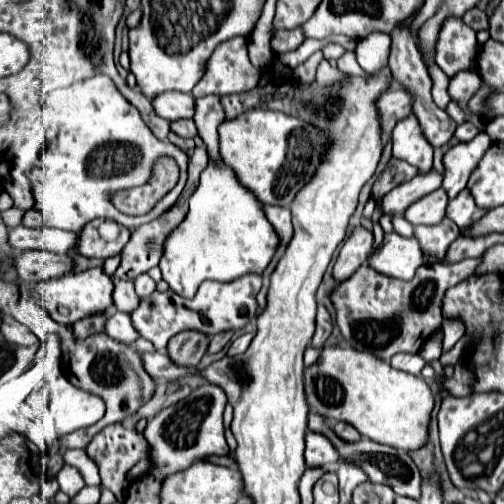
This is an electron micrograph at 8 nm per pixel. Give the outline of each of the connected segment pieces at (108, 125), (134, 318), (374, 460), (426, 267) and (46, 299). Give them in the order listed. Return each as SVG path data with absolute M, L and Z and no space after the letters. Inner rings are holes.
M93 76L67 88L59 88L49 94L49 108L59 124L59 142L43 150L37 174L31 174L35 208L43 214L45 226L79 232L95 218L109 218L133 230L155 220L175 204L187 180L187 154L167 140L157 140L147 124L143 124L135 106L131 106L115 88L111 78ZM159 156L171 156L179 164L181 176L175 188L143 216L127 216L119 212L109 202L109 194L115 188L125 190L145 184Z
M243 274L243 278L235 282L215 282L207 280L199 286L197 294L193 298L181 298L173 290L167 292L155 292L147 298L139 298L139 306L129 314L135 330L139 330L139 336L149 340L155 350L167 350L167 342L171 336L175 336L181 330L199 330L205 334L219 334L225 330L239 330L243 328L249 318L257 312L255 296L261 290L263 276L261 274Z
M311 414L309 418L309 428L315 430L315 432L323 432L333 444L335 448L339 450L339 456L343 460L351 460L355 464L359 464L365 474L369 476L371 482L375 484L385 484L385 486L391 486L395 490L397 496L407 496L407 498L413 498L413 500L419 500L419 490L421 490L421 474L417 470L417 466L413 464L413 460L409 458L409 454L405 450L397 450L397 448L391 448L391 446L383 446L383 444L375 444L373 440L359 440L359 442L343 442L341 438L337 438L333 434L331 428L327 428L327 418L319 416L319 414Z
M481 258L461 260L457 264L429 262L429 264L423 264L415 272L415 276L407 282L389 278L389 276L381 276L367 266L361 266L351 278L339 282L337 288L331 292L331 302L335 308L335 324L341 330L343 344L349 348L355 348L355 350L371 352L373 356L377 356L381 360L389 360L397 352L419 352L423 342L427 342L427 338L431 334L435 334L443 324L443 308L441 308L443 294L451 286L457 286L459 282L463 282L463 278L471 278L471 274L475 274L479 264L481 264Z
M103 266L89 268L89 270L79 272L79 274L71 272L71 274L65 274L63 278L39 282L35 290L37 290L37 296L39 296L39 304L43 308L47 308L49 316L55 322L61 322L61 324L73 324L73 322L77 322L77 320L81 320L89 314L97 314L97 312L109 310L113 306L113 298L111 298L113 282L105 274Z

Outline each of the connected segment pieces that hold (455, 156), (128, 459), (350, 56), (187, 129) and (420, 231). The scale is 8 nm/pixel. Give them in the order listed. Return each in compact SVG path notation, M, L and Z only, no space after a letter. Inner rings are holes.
M481 132L471 142L461 142L445 154L445 158L443 158L443 164L445 164L443 188L449 196L449 200L453 200L467 186L469 174L479 164L483 152L489 146L491 146L491 138L485 132Z
M113 424L103 428L85 448L87 456L97 464L99 468L99 476L103 480L103 484L111 486L111 492L117 496L119 502L125 500L125 490L127 490L127 482L125 482L125 474L145 456L149 456L149 446L147 440L143 438L143 434L137 434L137 430L131 428L123 428L123 424Z
M345 52L339 60L337 60L337 66L339 66L339 70L341 72L345 72L345 74L349 74L349 76L367 76L363 70L361 70L361 66L357 64L357 60L355 60L355 52Z
M175 120L171 122L171 132L175 132L181 138L195 138L197 136L197 128L193 120Z
M445 216L443 222L435 226L415 226L413 236L419 240L423 254L435 256L439 262L445 262L445 254L451 242L459 236L459 232L459 226L455 226L455 222Z

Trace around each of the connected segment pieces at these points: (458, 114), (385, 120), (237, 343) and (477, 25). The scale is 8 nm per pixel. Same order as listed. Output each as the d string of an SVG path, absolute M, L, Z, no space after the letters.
M451 100L449 104L447 104L447 114L457 122L457 124L463 124L463 122L467 122L467 114L463 112L463 108L455 102L455 100Z
M393 88L389 92L385 92L379 102L379 112L381 112L381 126L383 126L383 136L391 134L393 126L401 120L407 118L413 110L413 96L409 90L401 90L401 88Z
M243 334L243 336L239 336L237 340L233 340L233 342L231 342L231 346L229 346L227 354L229 354L229 356L243 354L243 352L247 350L247 346L251 344L251 340L253 340L253 334Z
M479 8L467 10L465 16L463 16L463 22L465 22L467 26L471 26L475 32L489 28L489 18L487 18L487 14L485 14L483 10L479 10Z

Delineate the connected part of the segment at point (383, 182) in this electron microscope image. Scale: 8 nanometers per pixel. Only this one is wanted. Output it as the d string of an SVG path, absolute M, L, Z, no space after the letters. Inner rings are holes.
M391 158L389 166L385 168L385 172L379 176L379 180L373 186L373 198L383 198L391 188L411 180L417 174L419 174L419 170L415 170L415 166L411 166L411 164L403 162L403 160Z

